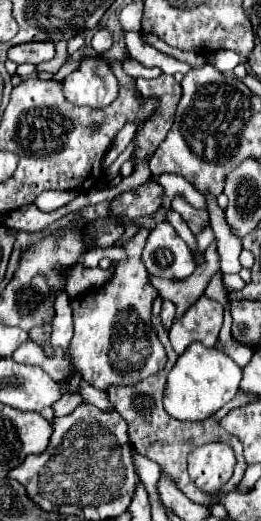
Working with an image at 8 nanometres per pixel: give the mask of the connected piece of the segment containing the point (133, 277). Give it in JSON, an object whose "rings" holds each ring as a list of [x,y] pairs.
{"rings":[[[141,229],[127,245],[127,261],[119,261],[115,277],[97,291],[89,291],[71,301],[75,333],[69,355],[75,369],[93,387],[107,391],[111,385],[133,385],[165,367],[167,355],[151,325],[151,305],[159,295],[149,281],[149,273],[141,265],[141,251],[149,229]]]}

